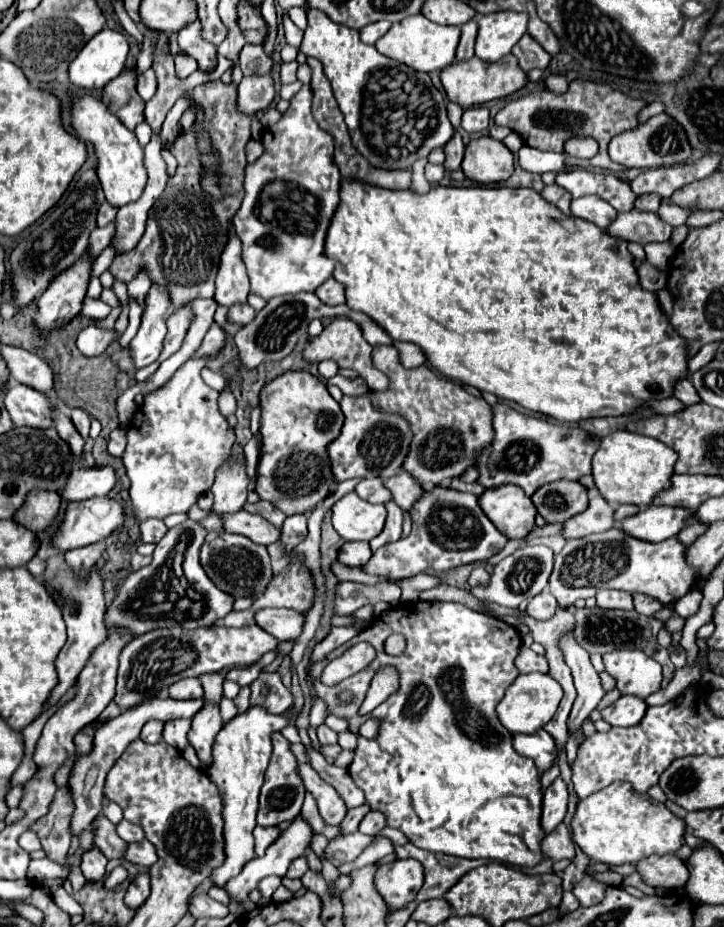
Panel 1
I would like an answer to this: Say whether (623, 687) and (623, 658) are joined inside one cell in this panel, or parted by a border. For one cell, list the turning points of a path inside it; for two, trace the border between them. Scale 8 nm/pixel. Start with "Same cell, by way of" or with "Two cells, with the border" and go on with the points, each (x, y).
Same cell, by way of (623, 673)

